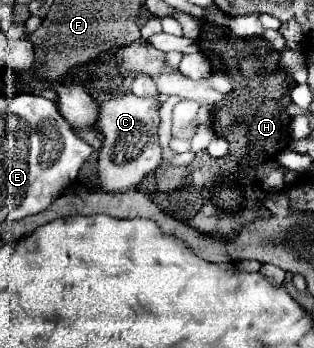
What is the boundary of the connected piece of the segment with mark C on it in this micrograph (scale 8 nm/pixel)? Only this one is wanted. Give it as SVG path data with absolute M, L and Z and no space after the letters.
M134 94L104 98L100 102L100 116L96 130L104 136L104 146L98 158L98 176L102 188L108 192L126 192L130 186L140 184L148 172L152 172L160 162L158 144L158 110L154 108L158 98L140 98Z

